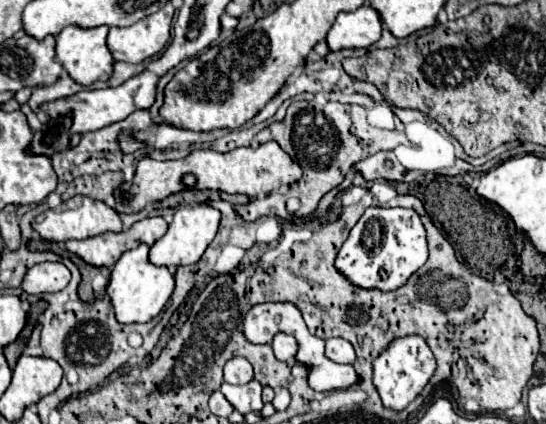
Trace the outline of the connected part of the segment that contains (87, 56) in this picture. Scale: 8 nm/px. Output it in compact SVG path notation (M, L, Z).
M68 25L62 29L62 33L56 35L56 61L68 71L68 75L80 83L80 85L92 85L94 81L108 81L112 75L112 55L106 47L106 35L108 27L92 27L92 29L82 29L78 25Z

